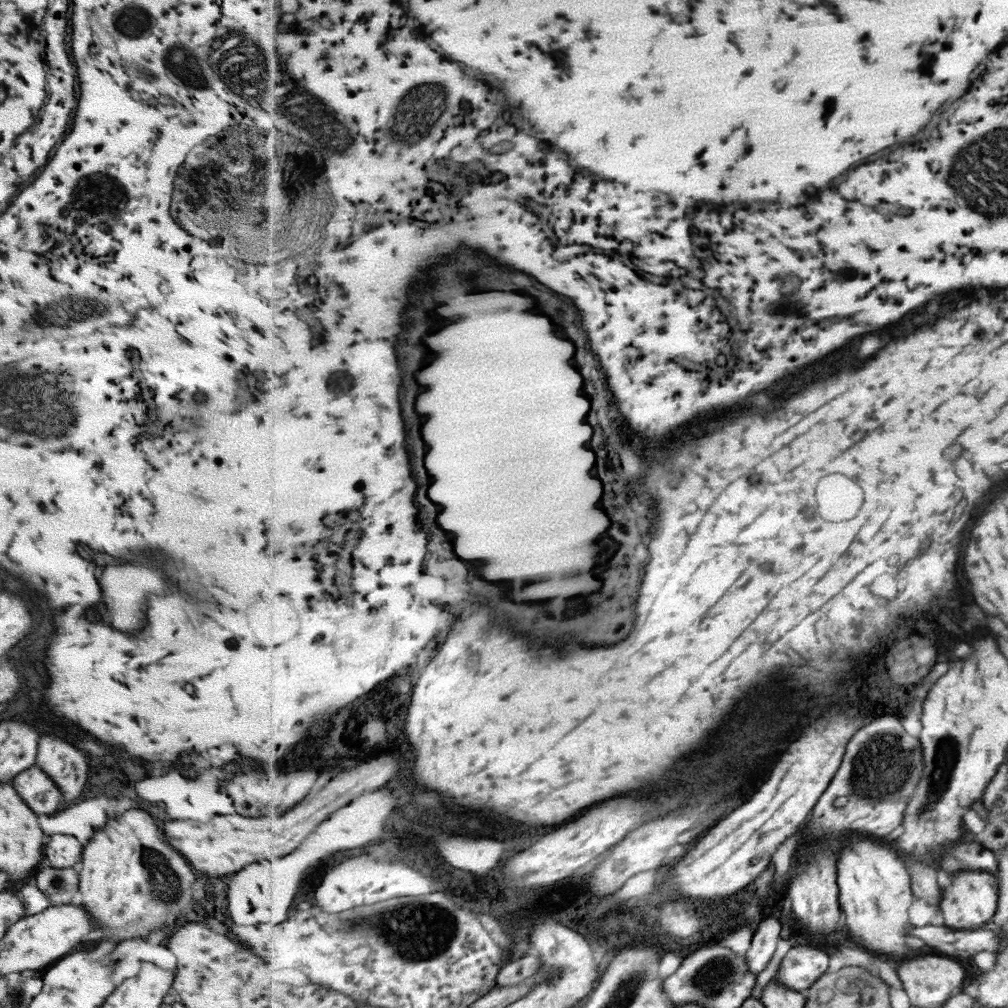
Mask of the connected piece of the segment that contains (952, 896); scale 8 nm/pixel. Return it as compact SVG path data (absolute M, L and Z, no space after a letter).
M980 870L955 871L949 875L951 882L940 889L940 901L937 904L945 926L953 930L979 930L985 920L994 916L995 904L998 904L996 876Z

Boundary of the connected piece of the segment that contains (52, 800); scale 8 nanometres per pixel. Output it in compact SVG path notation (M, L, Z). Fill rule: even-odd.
M33 764L12 779L15 792L35 814L53 815L64 806L61 791Z

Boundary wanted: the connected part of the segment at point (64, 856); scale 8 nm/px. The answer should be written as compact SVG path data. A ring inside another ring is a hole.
M51 834L42 848L44 864L51 868L69 868L80 862L82 844L66 834Z

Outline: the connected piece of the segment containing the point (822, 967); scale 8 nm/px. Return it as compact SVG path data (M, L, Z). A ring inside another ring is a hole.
M809 944L795 946L787 954L775 979L799 992L813 986L829 968L829 956L823 950L825 946L821 944L816 947Z

